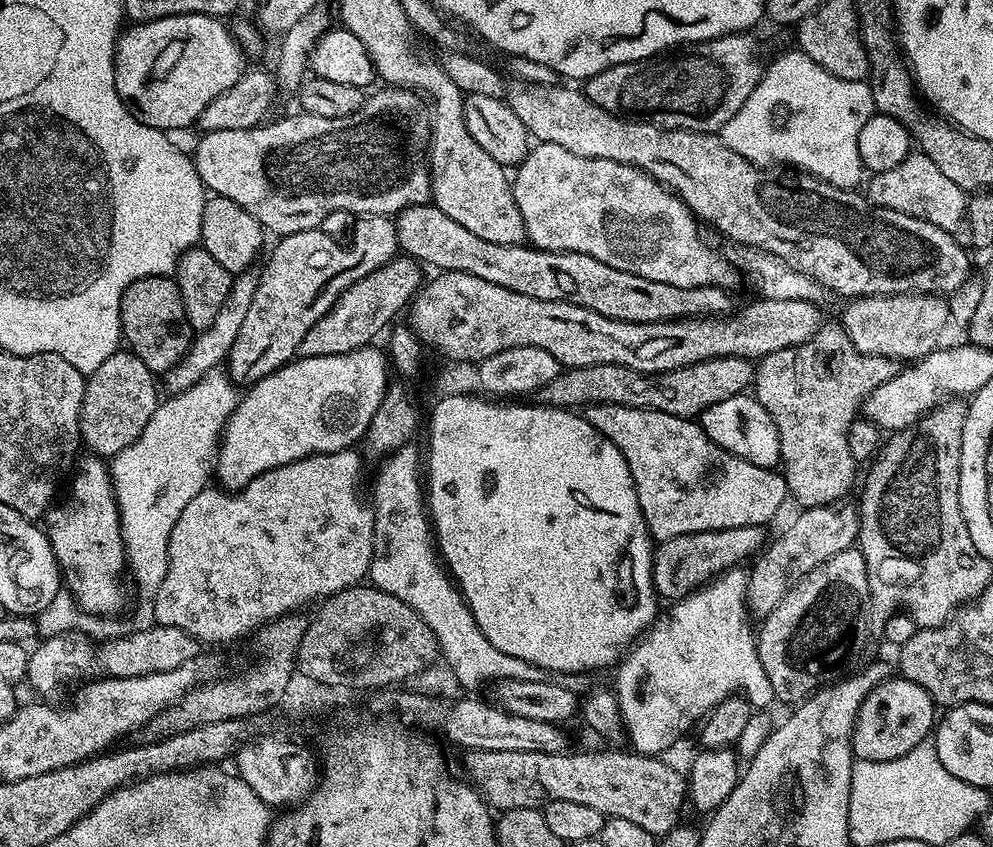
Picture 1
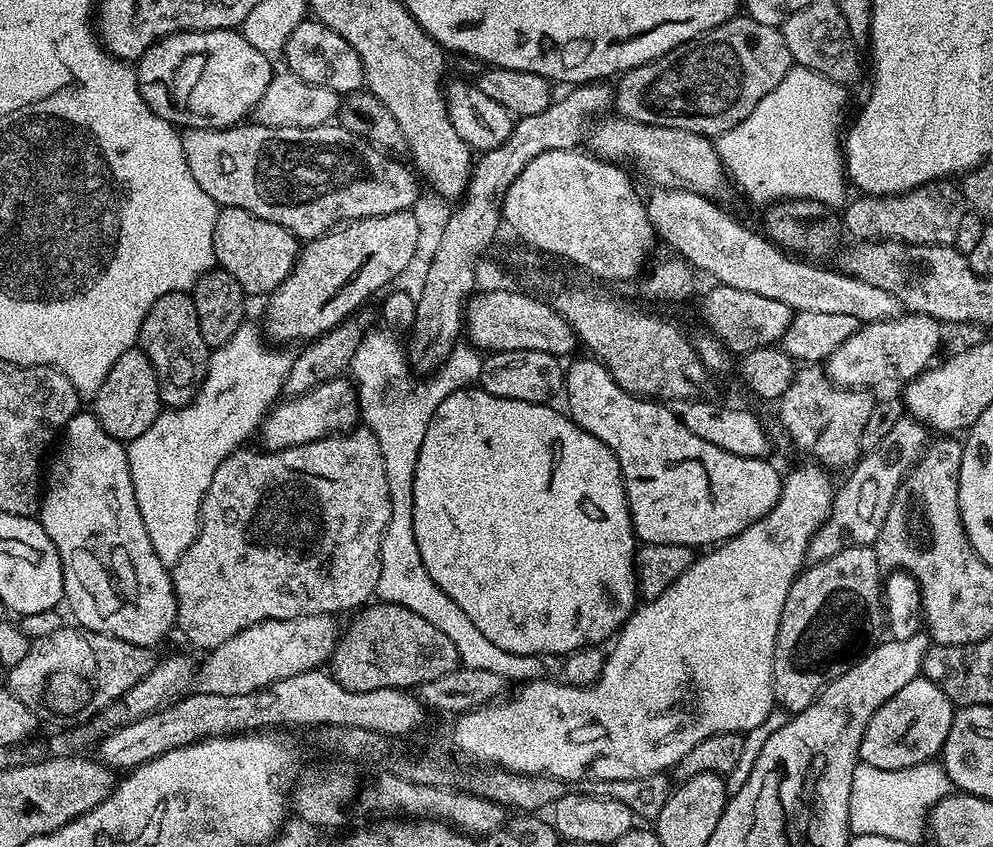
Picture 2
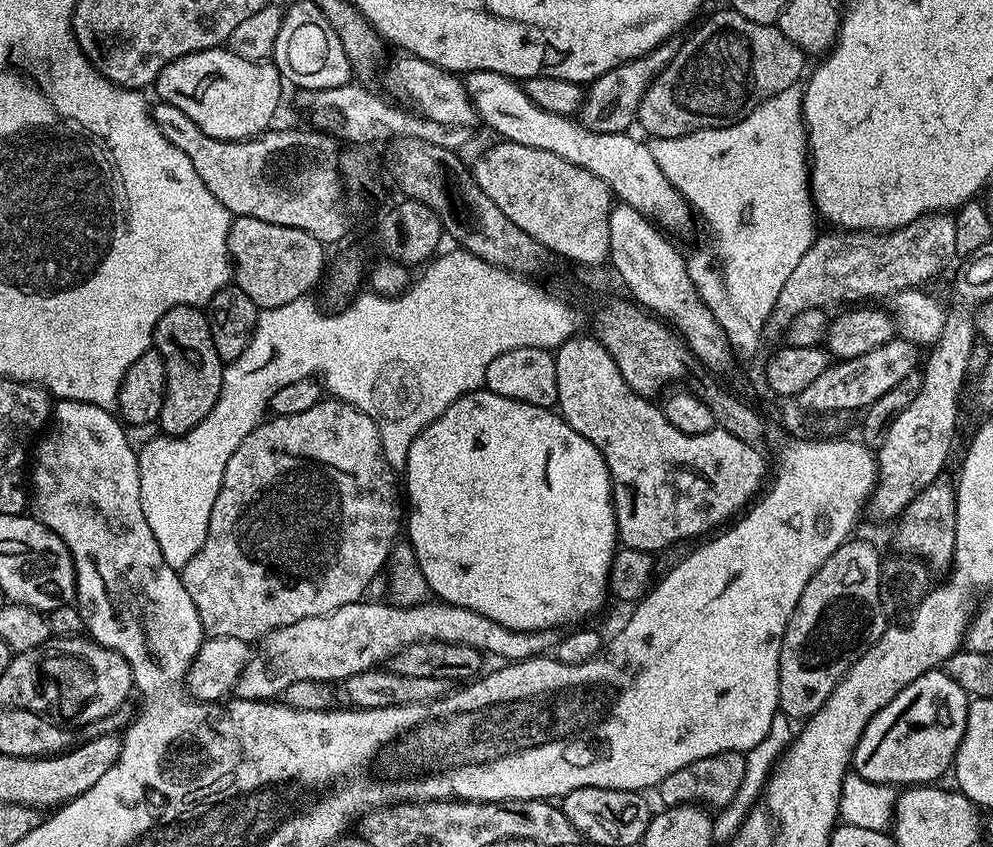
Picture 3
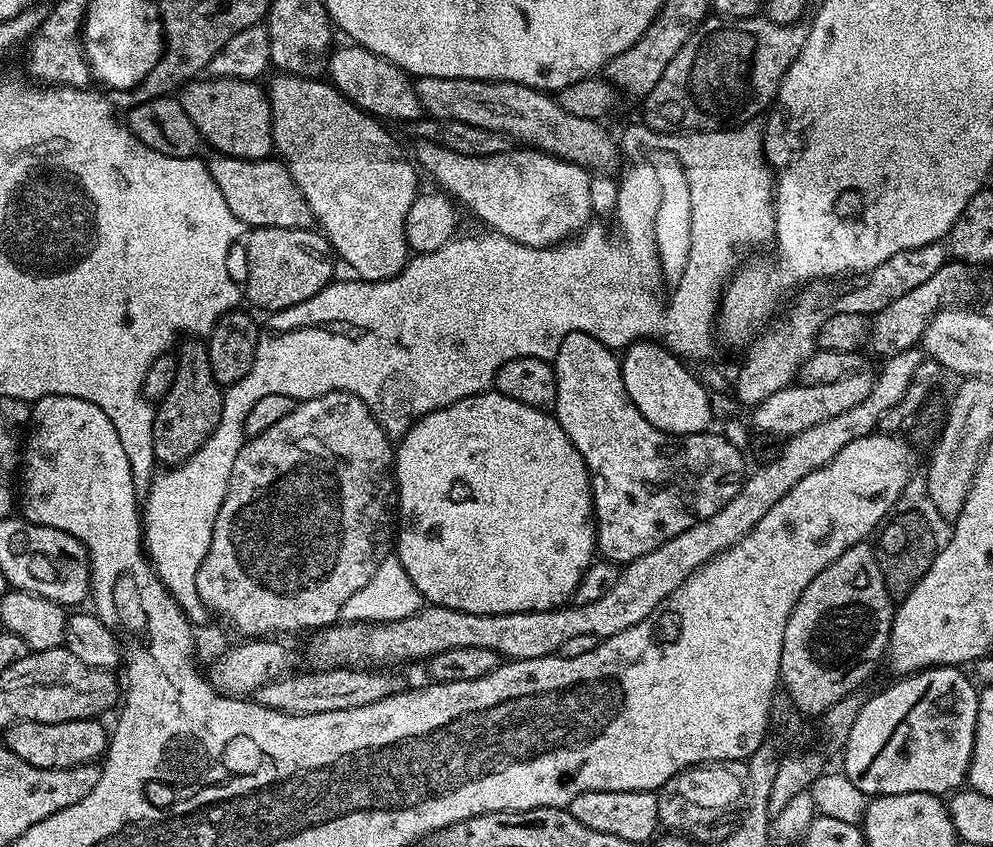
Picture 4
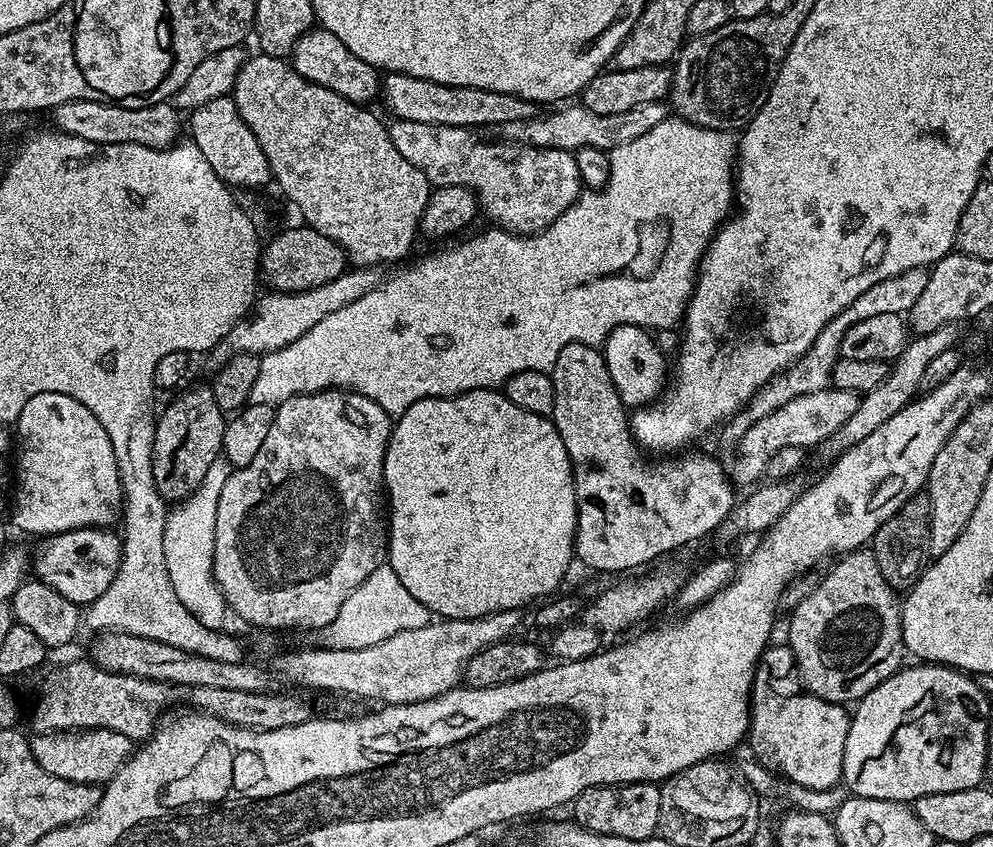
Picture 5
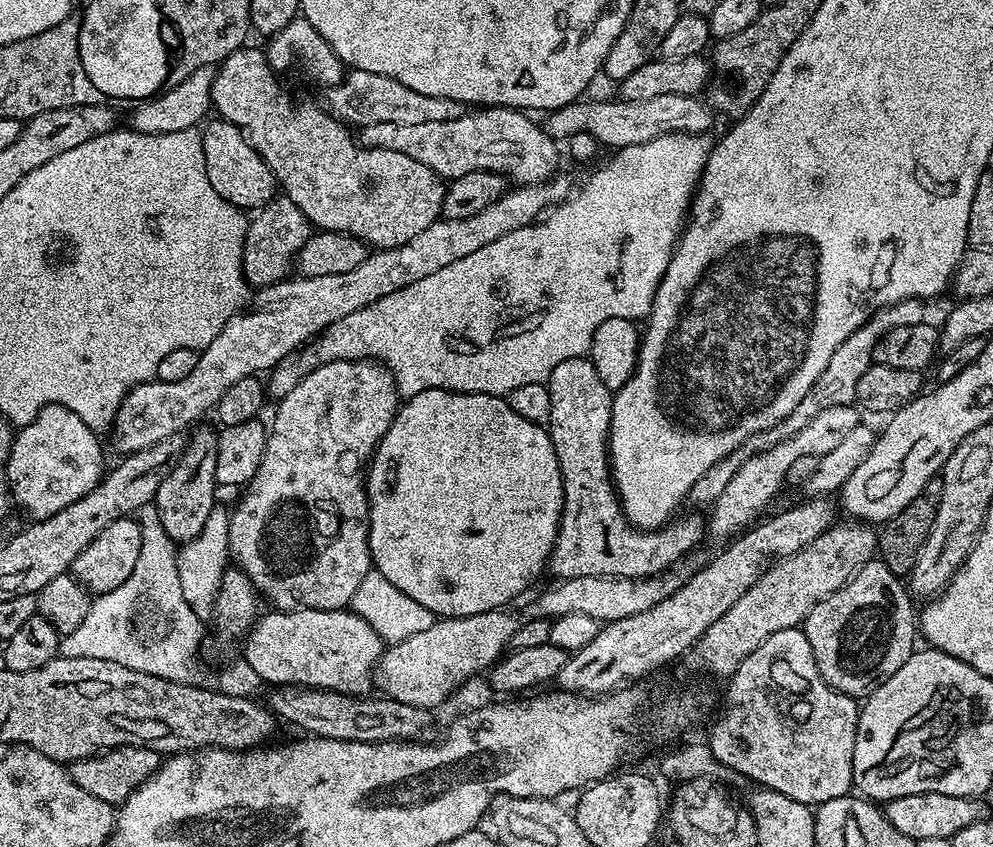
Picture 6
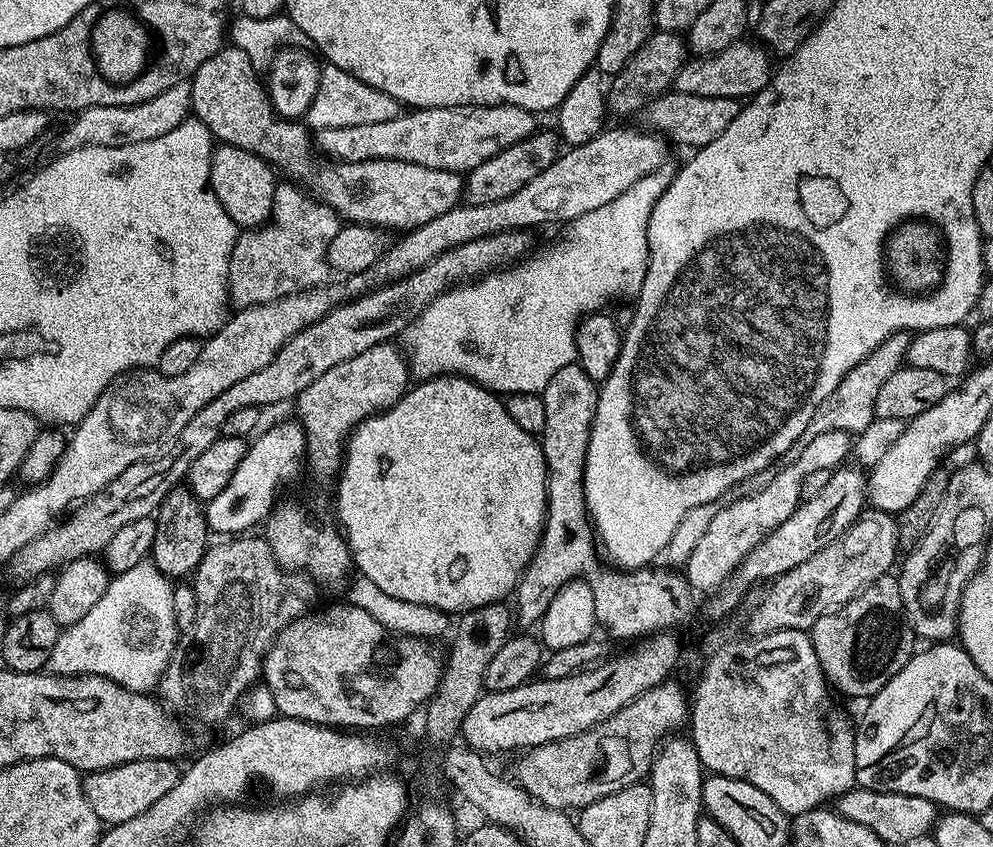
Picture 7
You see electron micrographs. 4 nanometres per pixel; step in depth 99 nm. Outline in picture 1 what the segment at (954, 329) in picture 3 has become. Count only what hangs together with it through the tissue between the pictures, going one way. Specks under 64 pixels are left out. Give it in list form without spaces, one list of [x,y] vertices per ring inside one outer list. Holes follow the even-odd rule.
[[[848,502],[827,508],[805,508],[797,513],[792,525],[773,544],[771,541],[767,545],[762,554],[764,561],[756,569],[751,569],[748,578],[748,611],[753,617],[770,615],[774,606],[778,606],[778,602],[782,602],[782,598],[786,598],[789,590],[806,578],[810,570],[822,566],[822,562],[834,558],[834,554],[842,554],[860,539],[860,514]]]

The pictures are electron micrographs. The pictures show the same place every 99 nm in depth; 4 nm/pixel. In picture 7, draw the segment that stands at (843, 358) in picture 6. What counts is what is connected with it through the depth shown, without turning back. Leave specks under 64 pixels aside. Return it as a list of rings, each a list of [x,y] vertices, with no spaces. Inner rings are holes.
[[[897,332],[885,344],[875,348],[865,360],[858,362],[858,366],[850,369],[834,390],[834,394],[830,394],[830,398],[826,398],[826,402],[814,414],[807,435],[814,437],[830,430],[842,430],[849,434],[864,432],[870,422],[876,419],[874,398],[878,398],[882,382],[886,382],[886,378],[890,378],[890,374],[897,372],[905,363],[909,339],[909,333]]]

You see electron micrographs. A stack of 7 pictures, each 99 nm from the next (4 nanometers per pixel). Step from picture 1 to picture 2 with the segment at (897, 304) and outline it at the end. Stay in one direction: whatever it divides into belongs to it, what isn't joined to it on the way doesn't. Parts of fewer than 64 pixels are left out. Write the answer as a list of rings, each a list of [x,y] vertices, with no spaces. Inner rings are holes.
[[[901,314],[893,320],[870,320],[861,323],[854,335],[846,338],[842,346],[834,354],[830,354],[826,361],[826,371],[832,381],[840,388],[871,389],[871,384],[888,384],[891,380],[907,382],[919,376],[925,368],[937,359],[936,351],[940,348],[941,321],[933,316],[919,314]]]

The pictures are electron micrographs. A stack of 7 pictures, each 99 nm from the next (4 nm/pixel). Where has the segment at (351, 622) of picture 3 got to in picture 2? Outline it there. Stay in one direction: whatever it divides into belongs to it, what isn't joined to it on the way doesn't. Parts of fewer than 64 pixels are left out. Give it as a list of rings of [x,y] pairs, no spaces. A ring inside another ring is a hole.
[[[314,614],[313,616],[299,616],[293,620],[263,620],[258,622],[254,626],[250,626],[246,630],[242,630],[238,634],[234,634],[234,638],[230,638],[226,642],[222,642],[222,646],[211,649],[207,653],[208,656],[204,660],[204,665],[199,665],[198,668],[198,680],[200,676],[200,684],[198,684],[199,691],[209,692],[210,694],[222,694],[223,696],[229,696],[230,694],[250,694],[254,690],[262,690],[266,686],[270,686],[274,682],[278,682],[282,678],[290,678],[294,674],[302,674],[303,672],[314,672],[323,669],[325,665],[331,661],[332,651],[336,648],[336,641],[340,639],[340,634],[342,631],[341,625],[336,625],[337,617],[335,615],[329,614],[323,616],[322,614]]]

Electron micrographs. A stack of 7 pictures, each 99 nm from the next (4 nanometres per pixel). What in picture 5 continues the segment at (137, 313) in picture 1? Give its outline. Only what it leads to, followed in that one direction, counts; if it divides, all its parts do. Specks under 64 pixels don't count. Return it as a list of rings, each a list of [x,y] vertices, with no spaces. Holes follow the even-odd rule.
[[[211,387],[183,392],[164,413],[159,413],[154,430],[154,482],[165,502],[186,500],[191,492],[198,490],[202,478],[206,478],[206,470],[221,457],[224,446],[226,414],[214,402]]]

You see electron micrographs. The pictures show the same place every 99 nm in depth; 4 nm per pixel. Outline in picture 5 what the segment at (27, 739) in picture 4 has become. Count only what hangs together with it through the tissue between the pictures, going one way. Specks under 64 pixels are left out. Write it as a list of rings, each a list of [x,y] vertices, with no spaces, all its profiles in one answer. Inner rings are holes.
[[[85,728],[75,732],[37,732],[31,737],[30,745],[38,766],[42,766],[46,774],[54,774],[54,778],[66,778],[66,782],[97,786],[103,786],[112,780],[114,774],[118,774],[118,770],[129,760],[134,751],[134,742],[126,738],[126,734],[101,728]]]

